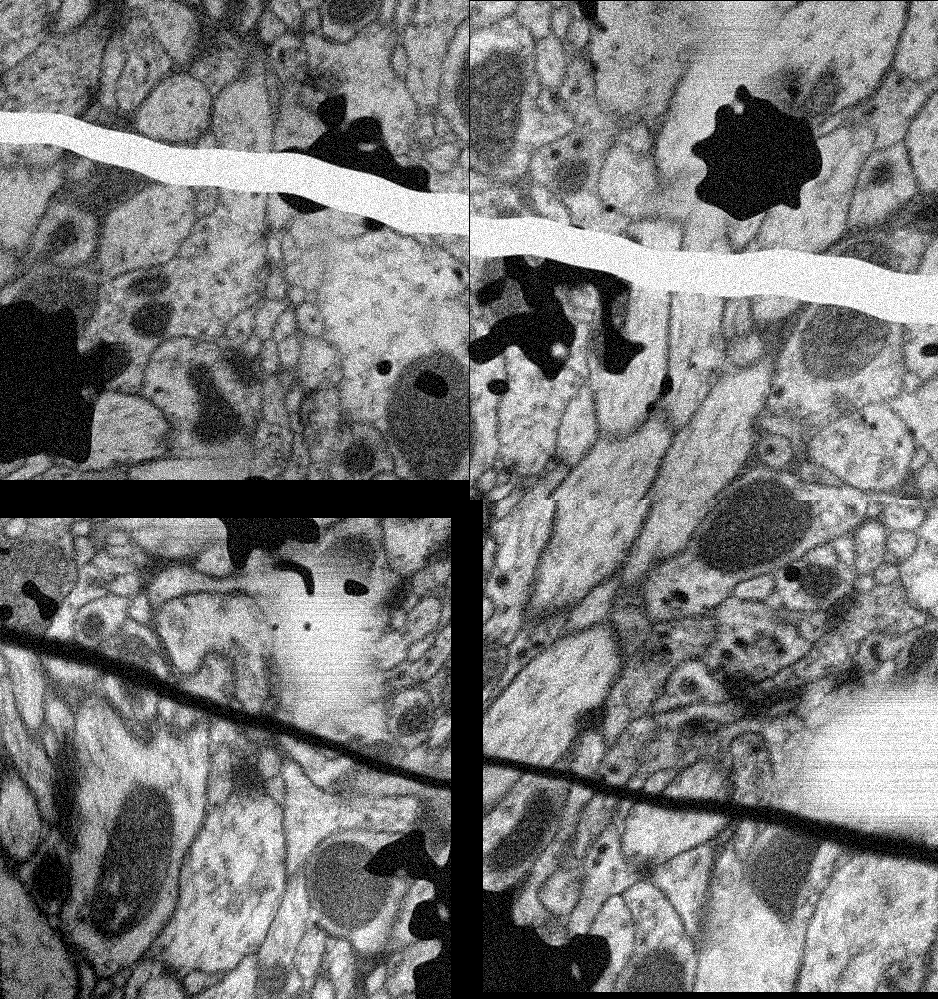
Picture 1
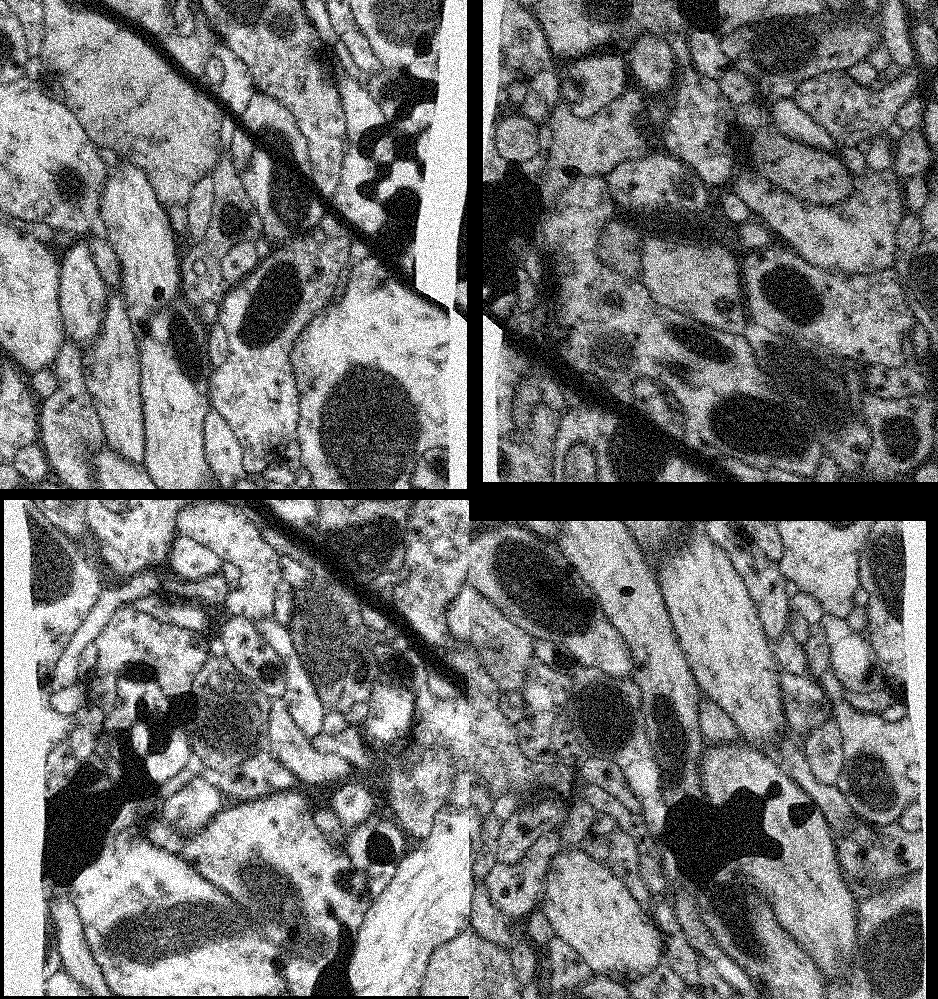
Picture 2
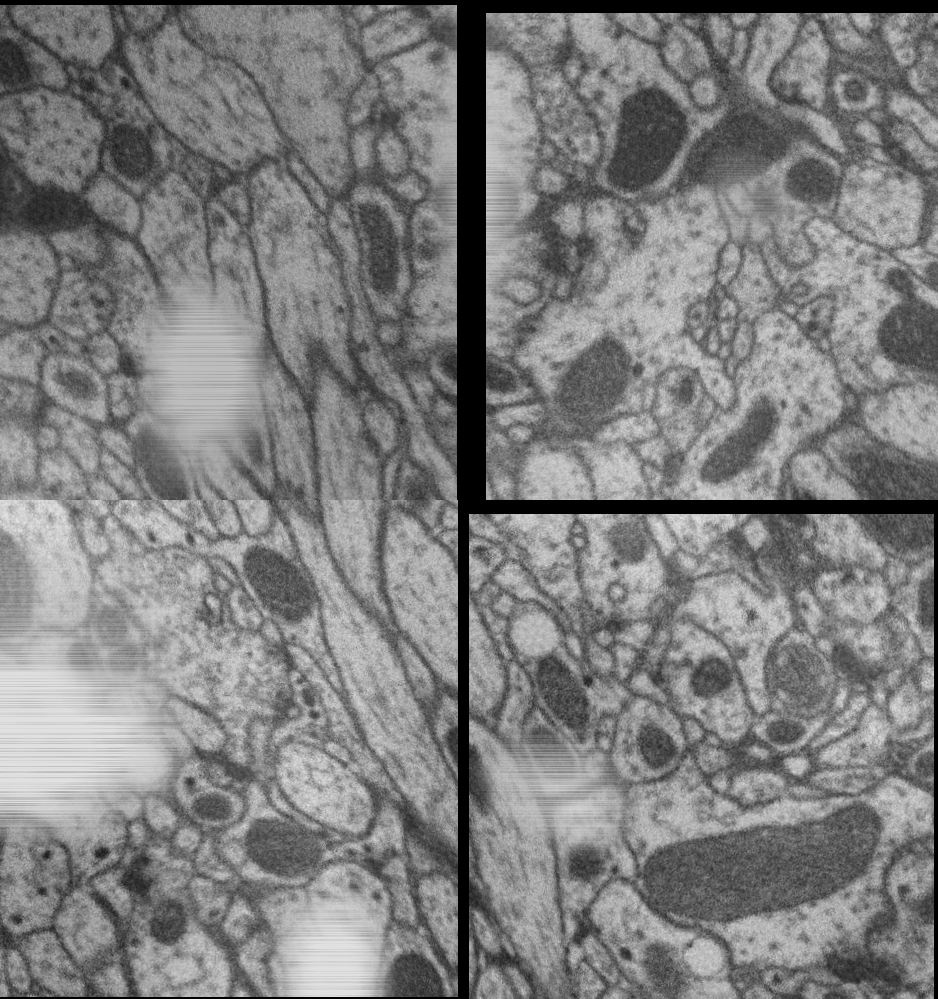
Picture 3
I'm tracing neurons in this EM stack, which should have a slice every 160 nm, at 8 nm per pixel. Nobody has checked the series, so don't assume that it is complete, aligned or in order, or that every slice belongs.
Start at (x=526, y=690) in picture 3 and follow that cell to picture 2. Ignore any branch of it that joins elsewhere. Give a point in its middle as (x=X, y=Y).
(x=823, y=749)

